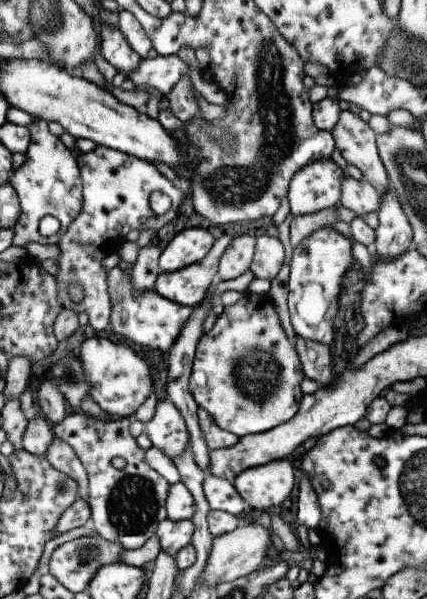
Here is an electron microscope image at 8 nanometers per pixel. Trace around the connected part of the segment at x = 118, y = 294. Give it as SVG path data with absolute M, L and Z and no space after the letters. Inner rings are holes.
M117 265L107 270L106 285L110 297L110 329L136 345L146 346L163 354L171 348L176 336L182 331L182 325L194 311L194 307L177 305L168 299L163 299L152 290L140 293L132 289L128 276Z

